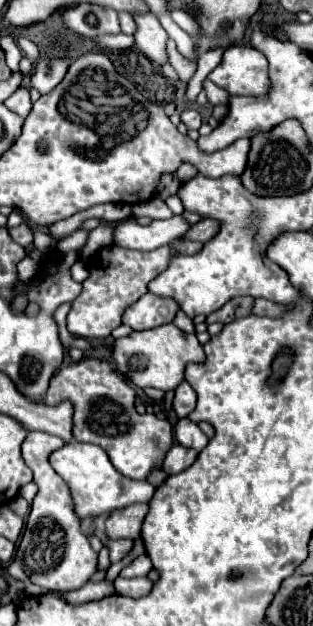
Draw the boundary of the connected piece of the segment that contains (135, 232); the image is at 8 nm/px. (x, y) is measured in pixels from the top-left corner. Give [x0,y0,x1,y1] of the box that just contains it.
[114,216,188,251]

